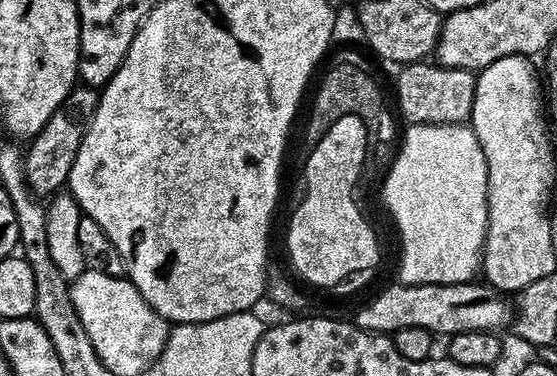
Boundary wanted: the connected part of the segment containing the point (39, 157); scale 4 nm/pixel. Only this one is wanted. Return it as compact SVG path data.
M75 87L62 102L60 108L49 118L48 124L35 138L31 139L30 148L29 150L27 148L23 157L23 166L26 186L35 197L51 197L69 181L76 152L79 151L83 136L98 107L98 95L99 93L93 87Z

